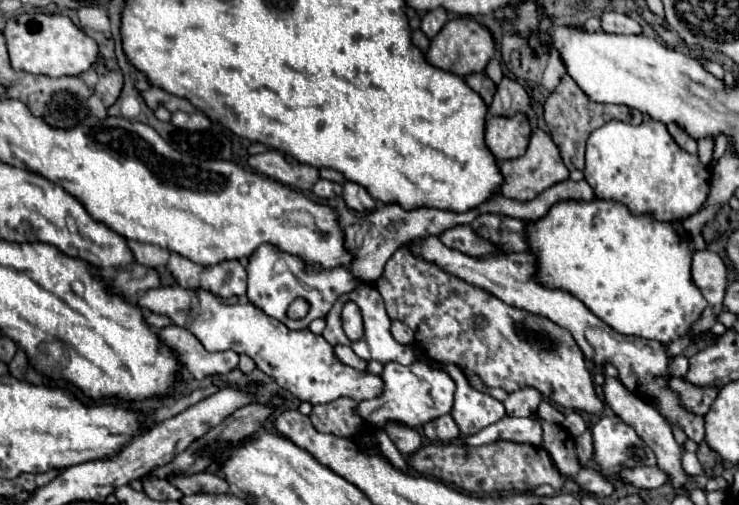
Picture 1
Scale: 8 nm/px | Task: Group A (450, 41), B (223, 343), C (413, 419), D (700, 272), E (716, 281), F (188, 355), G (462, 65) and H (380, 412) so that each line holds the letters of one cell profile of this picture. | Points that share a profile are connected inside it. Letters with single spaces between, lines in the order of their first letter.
A G
B
C H
D E
F

